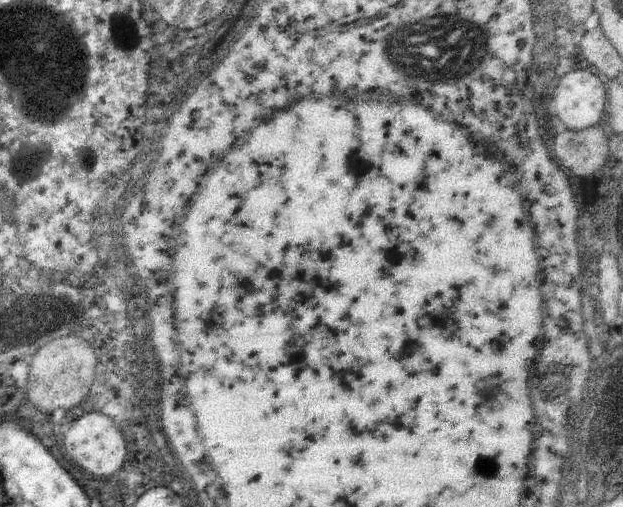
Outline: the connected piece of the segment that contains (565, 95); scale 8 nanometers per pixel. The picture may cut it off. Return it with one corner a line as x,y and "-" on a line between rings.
575,69
565,74
557,85
552,107
556,121
568,130
580,131
598,124
607,92
596,74

